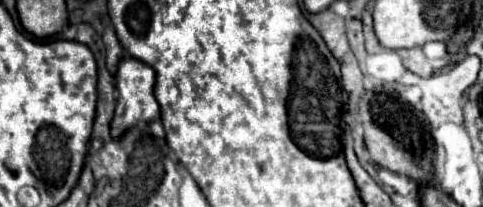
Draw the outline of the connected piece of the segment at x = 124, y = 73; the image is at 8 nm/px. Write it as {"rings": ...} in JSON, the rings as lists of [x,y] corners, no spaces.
{"rings":[[[124,58],[120,62],[116,74],[116,88],[120,96],[118,96],[114,118],[110,120],[110,134],[114,140],[122,138],[122,134],[126,134],[126,130],[132,130],[138,122],[152,122],[160,118],[160,106],[154,96],[154,84],[156,84],[156,74],[148,64],[136,58]]]}

